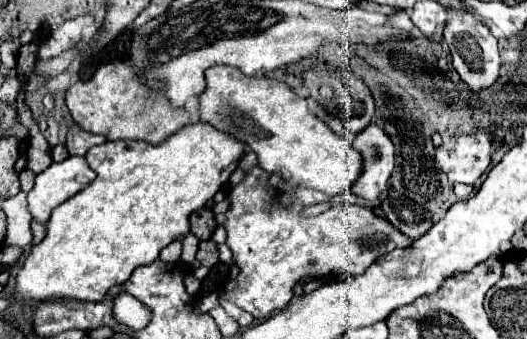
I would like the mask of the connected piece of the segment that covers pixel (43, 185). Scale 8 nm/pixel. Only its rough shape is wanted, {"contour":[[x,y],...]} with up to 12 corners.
{"contour":[[84,157],[52,163],[28,193],[32,219],[88,187],[96,173]]}

